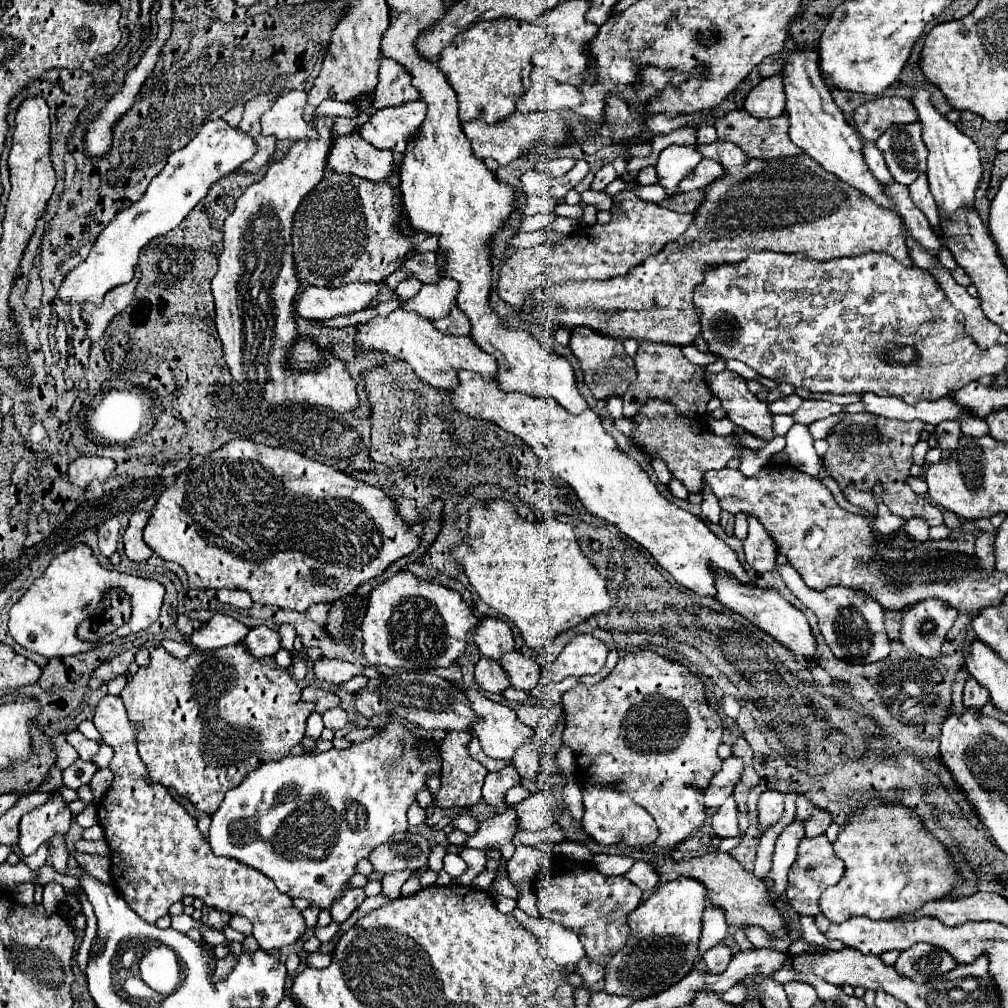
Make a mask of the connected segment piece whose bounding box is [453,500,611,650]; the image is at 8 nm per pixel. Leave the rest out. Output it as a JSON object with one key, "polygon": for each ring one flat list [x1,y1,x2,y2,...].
{"polygon":[[489,500,485,506,471,508,467,532,469,534,465,544,453,550,453,558,463,566,469,584,475,588,479,598,499,614,505,614,519,628,529,648,545,648,561,632,575,628,593,614,611,610,607,584,589,562,589,558,581,552,569,524,561,524,559,520,547,520,541,524,527,522,515,512,511,502]]}

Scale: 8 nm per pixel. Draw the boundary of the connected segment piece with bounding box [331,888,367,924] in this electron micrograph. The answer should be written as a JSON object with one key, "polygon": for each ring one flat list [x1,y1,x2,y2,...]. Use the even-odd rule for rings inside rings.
{"polygon":[[351,888,347,892,343,892,331,906,331,916,333,916,333,922,341,924,345,922,357,908,359,904,365,900,365,888]]}

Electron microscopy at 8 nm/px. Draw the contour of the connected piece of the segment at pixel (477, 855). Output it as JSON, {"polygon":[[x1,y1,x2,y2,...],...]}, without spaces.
{"polygon":[[463,848,459,856,467,862,469,868,467,868,459,878,455,878,455,884,471,886,473,878,485,870,485,864,487,864,489,858,485,856,485,850,475,850,475,848]]}

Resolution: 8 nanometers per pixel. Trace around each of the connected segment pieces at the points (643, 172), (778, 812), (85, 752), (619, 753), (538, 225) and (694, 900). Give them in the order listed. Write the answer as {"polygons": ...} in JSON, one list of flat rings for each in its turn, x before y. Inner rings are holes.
{"polygons":[[[647,166,647,168,641,168,639,174,637,174,637,182,639,184,655,184,657,182,657,170,655,166]],[[767,790,757,800,757,812,759,812,759,834,763,834,769,826,777,824,783,816,783,794]],[[79,730,67,732,67,742,77,750,81,760,91,760,97,754,97,750,99,750,99,742,85,738]],[[641,650,637,654,629,652,599,684,577,684,565,692,563,706,567,712,563,744,567,744,575,754,577,778,581,782,605,784,627,792,631,800,655,818,659,830,655,846,669,850,703,826,703,794,723,764,717,756,723,724,715,708,707,704,701,680,693,676,687,666,671,662,651,650]],[[537,214,537,216,523,218,523,222,519,224,519,232,535,232,535,230,543,230,543,228,547,228,553,220,555,220,555,214]],[[675,878,669,880,665,884,661,884,653,896,645,902,641,902,631,916,627,916,627,926,629,926,629,936,627,936,627,944,613,954,613,958,609,960,607,968,605,968,605,986,603,990,609,994,617,994,617,996,627,996,631,1000,641,1000,647,996,655,996,663,990,667,990,669,986,673,986,675,982,679,982,683,976,687,976,691,972,691,966,697,958,697,942,701,936,701,916,705,910,707,902,705,902,705,886,701,882,695,882,691,878]]]}

